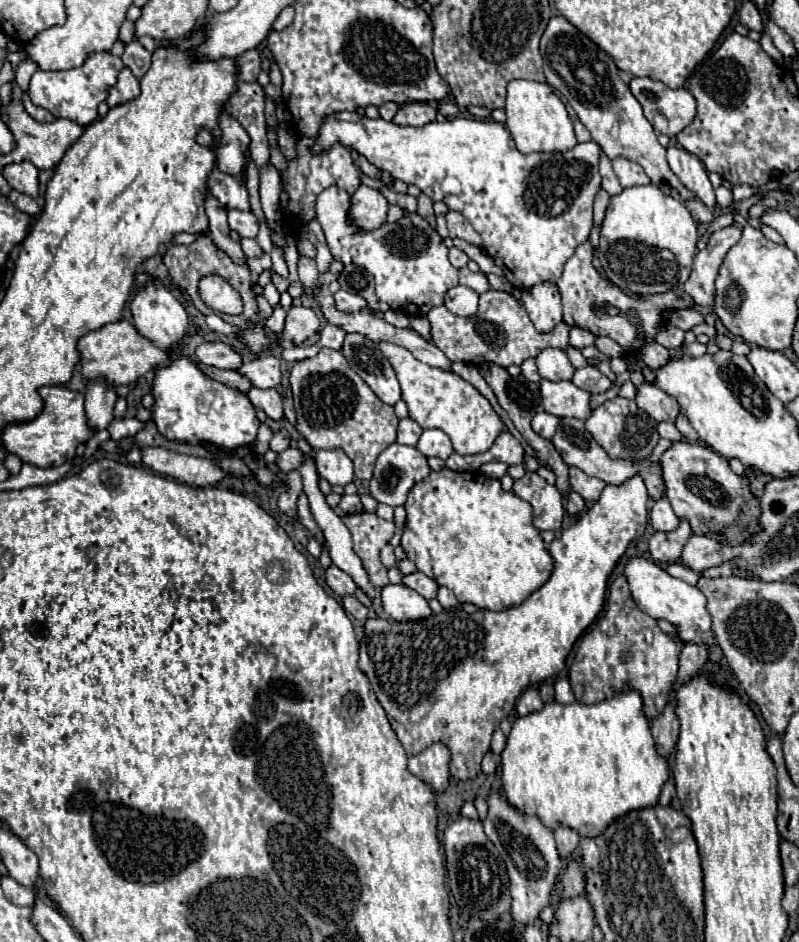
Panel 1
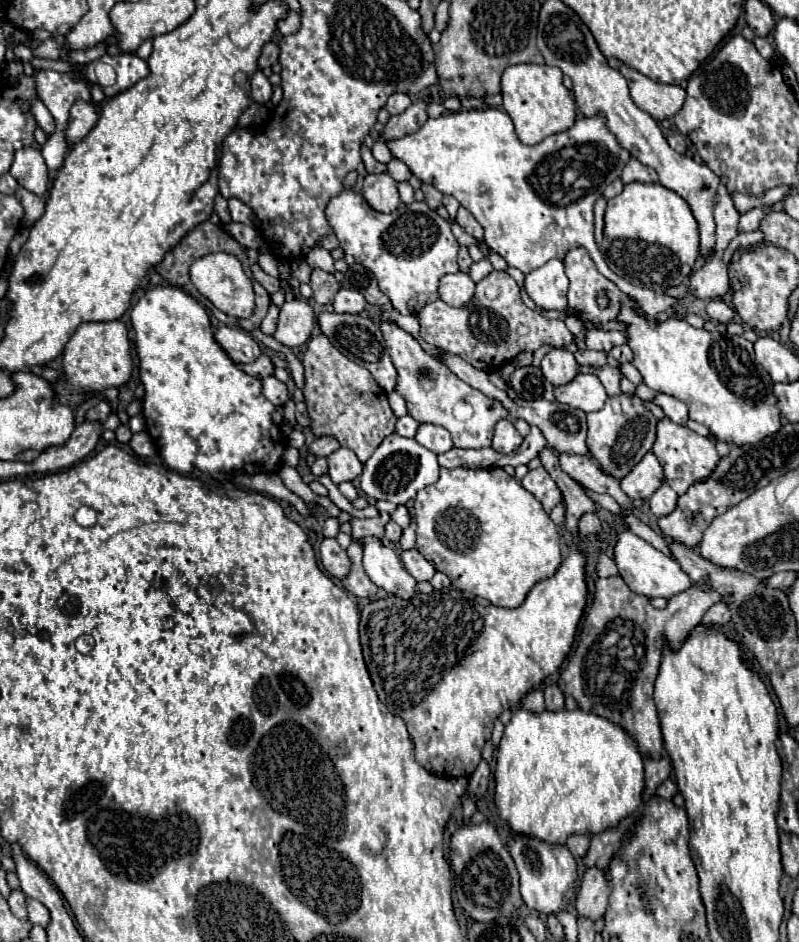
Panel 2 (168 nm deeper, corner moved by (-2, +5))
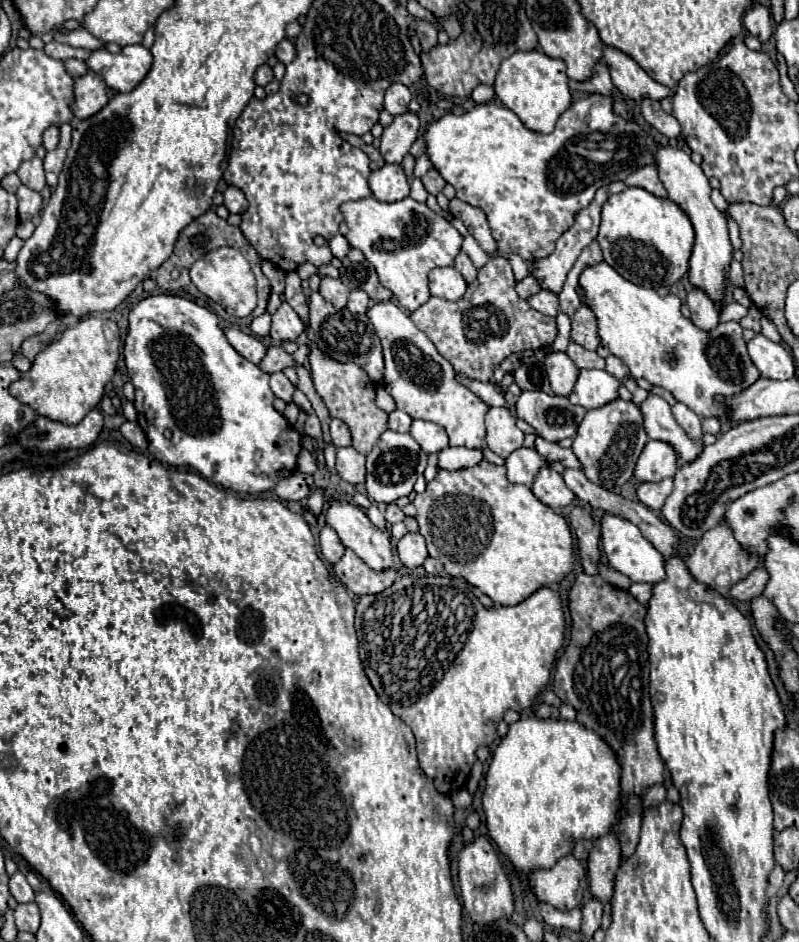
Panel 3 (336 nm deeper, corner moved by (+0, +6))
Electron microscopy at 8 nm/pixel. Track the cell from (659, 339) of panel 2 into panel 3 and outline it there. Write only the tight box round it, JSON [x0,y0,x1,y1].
[579,262,761,422]

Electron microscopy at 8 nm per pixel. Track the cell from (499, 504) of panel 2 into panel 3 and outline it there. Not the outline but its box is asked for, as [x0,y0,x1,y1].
[413,460,573,606]

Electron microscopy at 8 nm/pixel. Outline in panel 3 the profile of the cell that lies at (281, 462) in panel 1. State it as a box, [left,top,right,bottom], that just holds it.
[331,420,351,448]

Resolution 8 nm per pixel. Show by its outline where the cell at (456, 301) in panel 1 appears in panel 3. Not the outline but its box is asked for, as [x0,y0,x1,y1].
[429,268,467,300]

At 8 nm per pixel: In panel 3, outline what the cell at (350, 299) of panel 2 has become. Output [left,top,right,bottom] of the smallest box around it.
[347,290,369,314]

